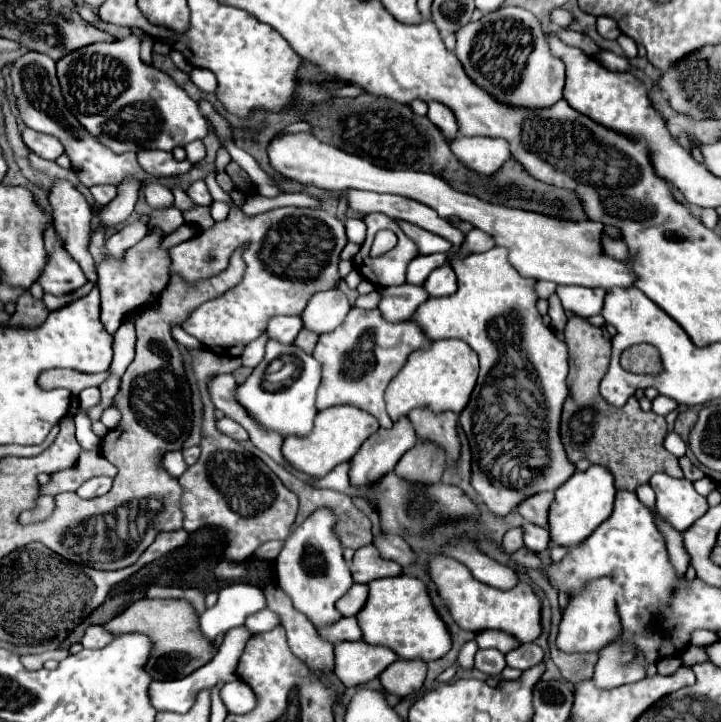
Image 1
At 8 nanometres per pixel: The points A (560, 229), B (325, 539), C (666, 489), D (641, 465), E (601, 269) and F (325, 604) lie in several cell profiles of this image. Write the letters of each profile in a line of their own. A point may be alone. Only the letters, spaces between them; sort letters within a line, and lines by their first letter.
A E
B F
C
D

